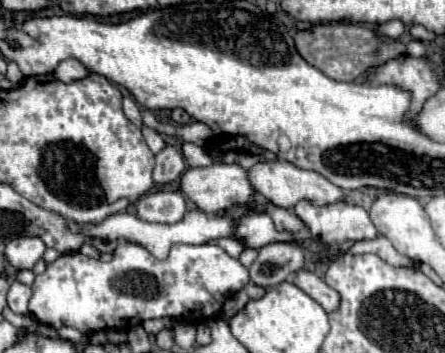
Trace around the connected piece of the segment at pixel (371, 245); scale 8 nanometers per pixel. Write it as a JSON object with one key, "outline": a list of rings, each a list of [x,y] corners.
{"outline":[[[376,236],[374,240],[362,240],[356,242],[348,252],[354,254],[366,254],[366,252],[374,252],[378,254],[384,262],[392,264],[392,266],[414,266],[414,262],[402,254],[398,254],[398,250],[392,246],[392,242],[386,236]]]}

